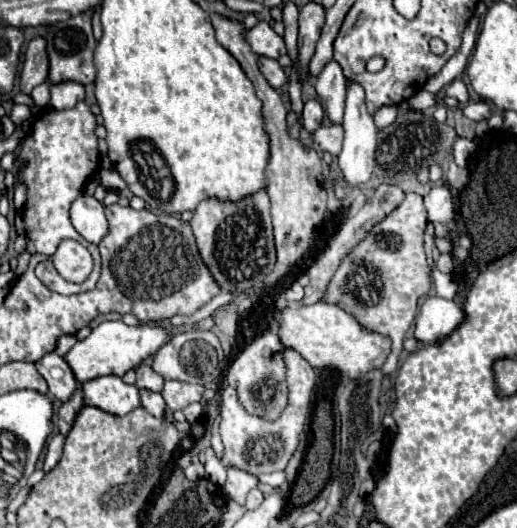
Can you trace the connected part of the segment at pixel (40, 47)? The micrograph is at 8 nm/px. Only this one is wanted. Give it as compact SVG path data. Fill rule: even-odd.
M34 38L28 44L24 68L20 74L20 90L22 94L32 92L34 86L48 80L48 56L46 56L46 42L42 38Z

